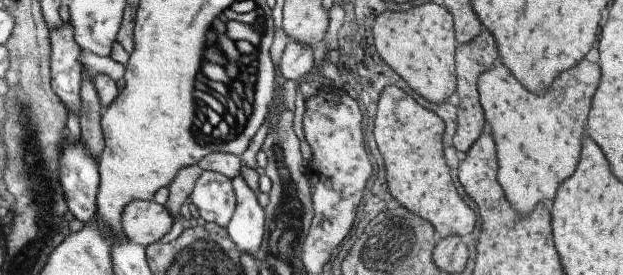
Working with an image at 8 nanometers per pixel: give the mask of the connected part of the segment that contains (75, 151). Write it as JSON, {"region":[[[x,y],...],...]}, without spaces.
{"region":[[[67,136],[64,138],[59,157],[59,184],[67,210],[74,219],[86,225],[96,218],[97,164],[85,152],[79,140],[69,144]]]}

